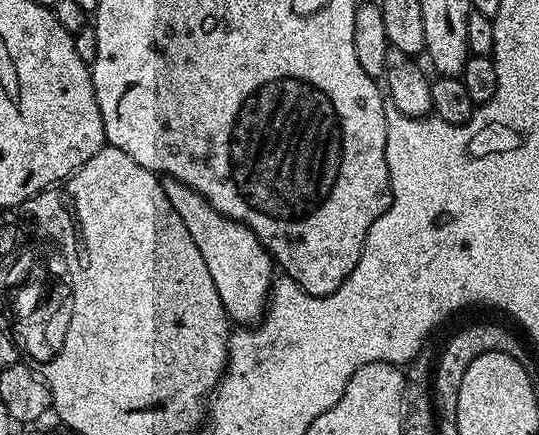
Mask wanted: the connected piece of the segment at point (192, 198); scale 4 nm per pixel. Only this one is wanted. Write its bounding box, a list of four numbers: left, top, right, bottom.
[163,178,274,318]

